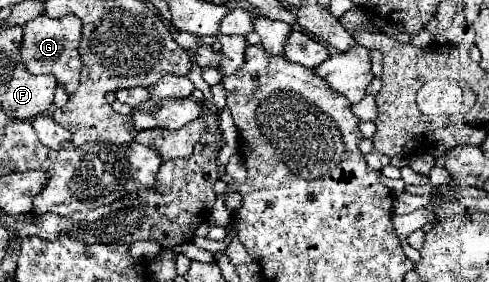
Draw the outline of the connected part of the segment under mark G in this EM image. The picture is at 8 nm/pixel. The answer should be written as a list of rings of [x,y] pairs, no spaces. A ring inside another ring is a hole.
[[[38,16],[36,20],[24,26],[24,46],[22,46],[22,60],[30,74],[52,74],[56,76],[58,84],[66,86],[66,92],[72,94],[78,88],[80,78],[80,18],[64,16],[64,18],[48,18]]]

